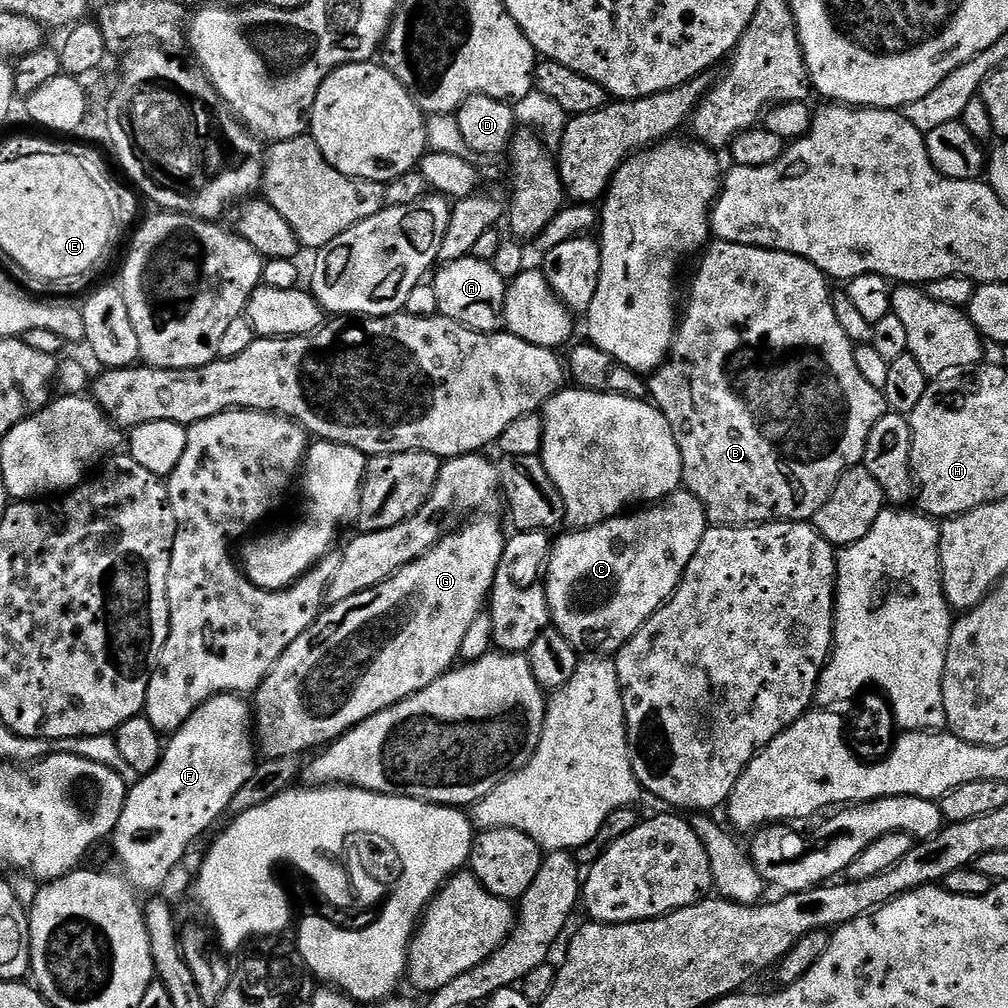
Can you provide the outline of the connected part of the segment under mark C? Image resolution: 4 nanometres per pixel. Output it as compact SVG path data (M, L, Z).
M677 490L664 497L663 500L653 503L651 506L641 507L639 510L629 511L627 514L621 514L613 520L603 520L598 526L593 528L582 528L579 530L565 531L565 536L555 537L552 546L552 555L548 557L546 571L544 574L544 589L548 599L548 615L550 617L551 627L566 638L580 654L615 654L624 647L624 644L645 622L656 613L663 604L668 603L668 599L674 595L676 588L680 585L680 579L684 577L684 572L690 566L702 538L708 533L710 521L702 502L694 498L694 494L687 490Z

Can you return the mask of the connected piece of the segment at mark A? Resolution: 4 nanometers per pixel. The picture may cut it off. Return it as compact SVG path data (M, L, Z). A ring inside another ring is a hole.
M463 256L461 260L455 260L441 267L441 272L435 273L431 281L434 286L434 294L438 294L438 313L441 316L450 318L462 326L466 326L475 332L498 332L504 328L504 303L506 302L506 290L508 284L494 270L491 262L486 260L477 260L475 256Z

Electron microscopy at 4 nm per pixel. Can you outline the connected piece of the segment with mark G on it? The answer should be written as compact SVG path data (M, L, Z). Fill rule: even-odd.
M476 514L471 517L467 522L461 523L459 527L455 529L451 534L445 535L444 539L437 542L433 548L429 550L426 554L422 554L414 562L410 562L406 566L402 566L394 575L392 575L389 580L383 580L378 586L374 586L370 590L362 590L358 594L354 594L354 598L346 598L346 602L338 602L331 606L325 607L325 612L315 617L313 619L310 630L306 630L298 638L294 638L294 642L290 642L290 646L283 652L278 658L278 662L270 670L270 674L265 680L260 683L260 687L256 689L254 693L254 699L256 699L256 704L254 700L254 736L258 741L258 748L261 753L267 758L286 758L286 754L294 754L295 756L301 754L311 753L313 750L323 749L325 746L332 743L333 740L337 740L344 733L350 731L352 727L356 724L360 724L366 718L370 718L374 714L378 714L382 710L386 710L390 706L394 706L398 702L402 702L406 698L410 698L414 694L418 694L422 690L426 690L426 686L430 686L430 682L434 682L439 676L443 676L445 672L449 671L457 663L458 657L460 655L460 647L462 646L462 641L466 639L466 634L470 630L471 623L474 622L474 618L477 614L485 609L485 606L489 603L490 593L492 587L494 586L494 578L496 577L496 571L498 570L498 562L502 562L502 554L504 553L504 545L506 543L506 532L500 529L500 524L492 516L480 516L484 514Z

